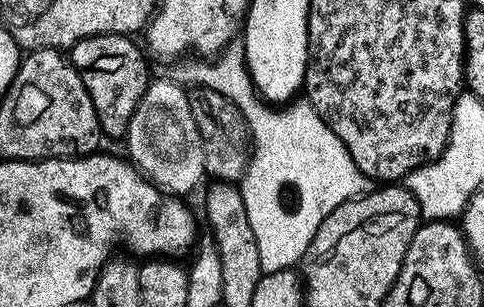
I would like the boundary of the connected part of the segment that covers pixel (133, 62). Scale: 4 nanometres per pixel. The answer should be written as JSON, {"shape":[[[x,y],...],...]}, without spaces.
{"shape":[[[110,32],[104,36],[86,36],[69,49],[69,59],[77,70],[81,82],[93,98],[93,110],[97,110],[97,122],[104,137],[126,137],[133,110],[145,94],[149,83],[144,49],[134,44],[130,35],[118,36]]]}

